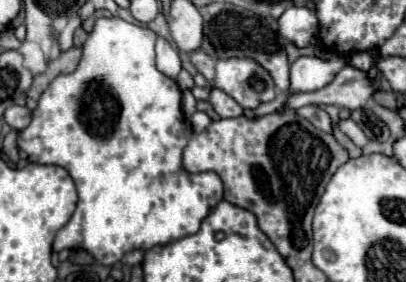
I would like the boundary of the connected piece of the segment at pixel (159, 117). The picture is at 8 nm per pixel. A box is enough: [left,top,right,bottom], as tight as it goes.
[18,17,222,265]

